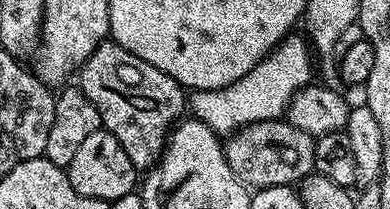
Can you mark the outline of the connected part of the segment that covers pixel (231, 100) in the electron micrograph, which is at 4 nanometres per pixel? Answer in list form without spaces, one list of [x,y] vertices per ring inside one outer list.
[[[291,34],[260,63],[252,66],[244,78],[232,82],[232,86],[224,86],[220,90],[191,91],[188,96],[189,115],[219,134],[233,134],[249,124],[285,117],[286,107],[294,95],[311,83],[313,76],[310,75],[314,68],[310,65],[310,56],[312,54],[307,41],[301,35]]]

